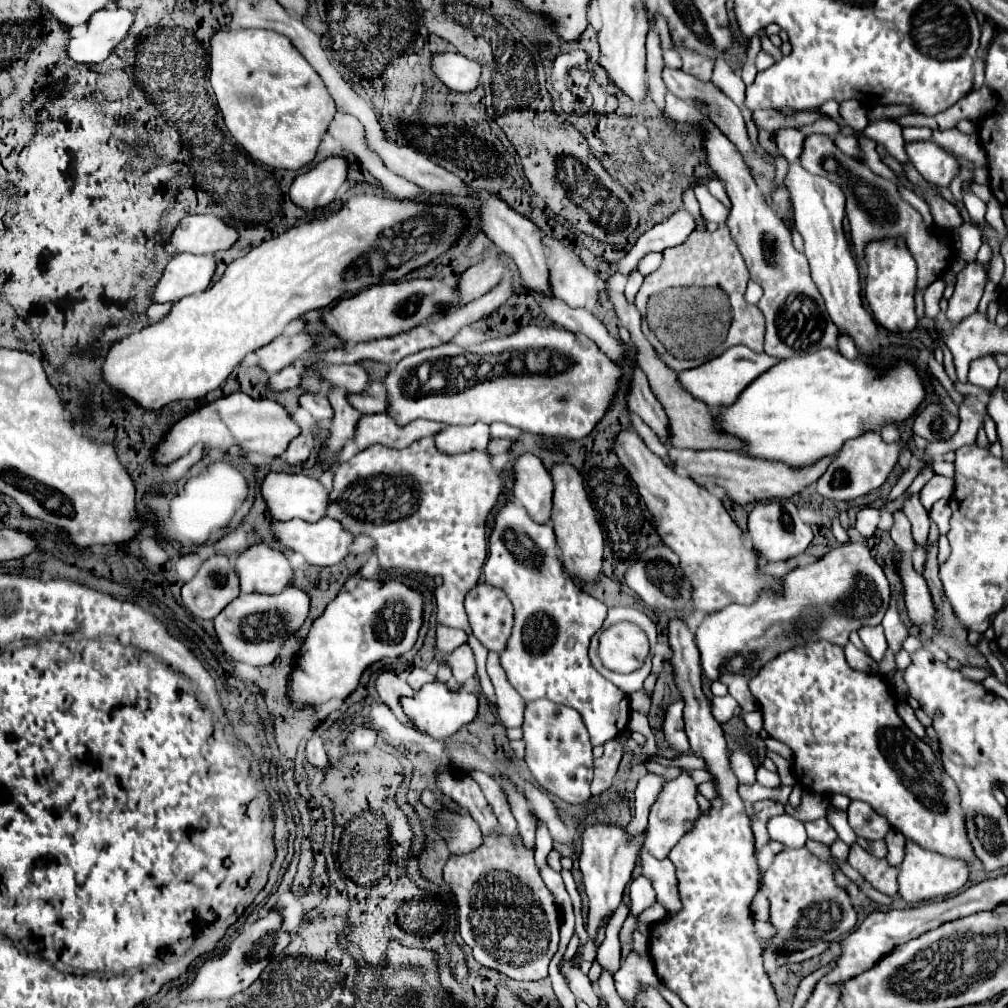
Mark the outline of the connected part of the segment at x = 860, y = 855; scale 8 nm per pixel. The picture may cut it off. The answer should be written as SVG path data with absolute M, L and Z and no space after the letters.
M859 843L851 845L851 853L847 861L853 869L857 869L865 877L867 883L873 885L873 889L889 897L897 895L897 875L899 875L897 867L891 867L885 859L877 859L869 855Z

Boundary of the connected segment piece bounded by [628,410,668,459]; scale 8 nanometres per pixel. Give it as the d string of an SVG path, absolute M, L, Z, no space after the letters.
M628 410L628 412L634 429L643 439L647 447L658 457L666 459L668 455L666 447L659 441L654 431L648 427L639 416L635 415L630 410Z

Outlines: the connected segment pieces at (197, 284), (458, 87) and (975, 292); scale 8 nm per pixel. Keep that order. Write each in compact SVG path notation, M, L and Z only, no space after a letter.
M193 253L175 255L165 267L165 273L153 291L153 301L175 303L187 295L205 291L215 271L217 271L215 255L193 255Z
M449 51L433 55L431 69L443 85L447 85L451 91L457 91L457 93L473 91L481 77L479 63L469 61L467 57L459 53L449 53Z
M969 263L963 273L959 273L957 283L955 283L955 293L949 299L949 309L947 309L947 319L961 321L965 315L971 315L977 311L977 305L981 301L983 289L987 283L987 273L983 265Z

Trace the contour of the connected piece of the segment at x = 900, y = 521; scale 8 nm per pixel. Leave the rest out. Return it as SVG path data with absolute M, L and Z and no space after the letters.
M903 511L895 513L895 525L891 529L891 539L905 553L911 553L915 549L915 541L913 541L913 535L911 535L911 523L903 515Z

